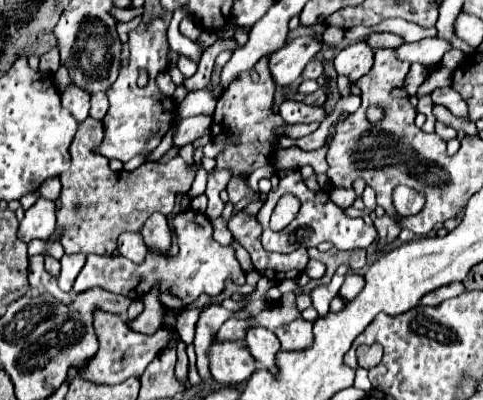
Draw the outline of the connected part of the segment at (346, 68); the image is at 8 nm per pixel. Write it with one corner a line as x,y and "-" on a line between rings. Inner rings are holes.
357,41
353,45
347,45
341,49
333,59
337,75
345,75
351,81
365,75
373,65
373,49
365,45
363,41

